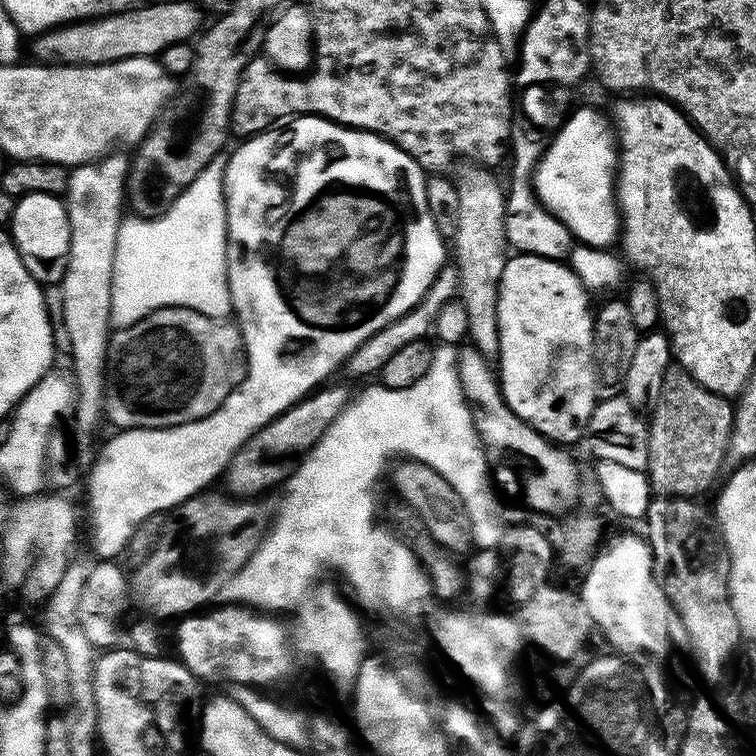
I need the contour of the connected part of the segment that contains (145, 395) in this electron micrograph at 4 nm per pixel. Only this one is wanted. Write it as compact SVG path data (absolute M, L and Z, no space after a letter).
M159 308L129 328L111 333L106 420L120 430L189 424L218 410L245 375L244 339L235 323L215 320L193 308Z

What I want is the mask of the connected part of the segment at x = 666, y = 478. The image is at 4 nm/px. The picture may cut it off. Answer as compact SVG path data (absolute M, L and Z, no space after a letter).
M669 367L662 378L662 394L656 407L651 409L648 424L646 475L653 493L696 498L715 482L720 468L725 467L733 411L733 405L725 397L706 390L706 386L698 383L686 369Z

